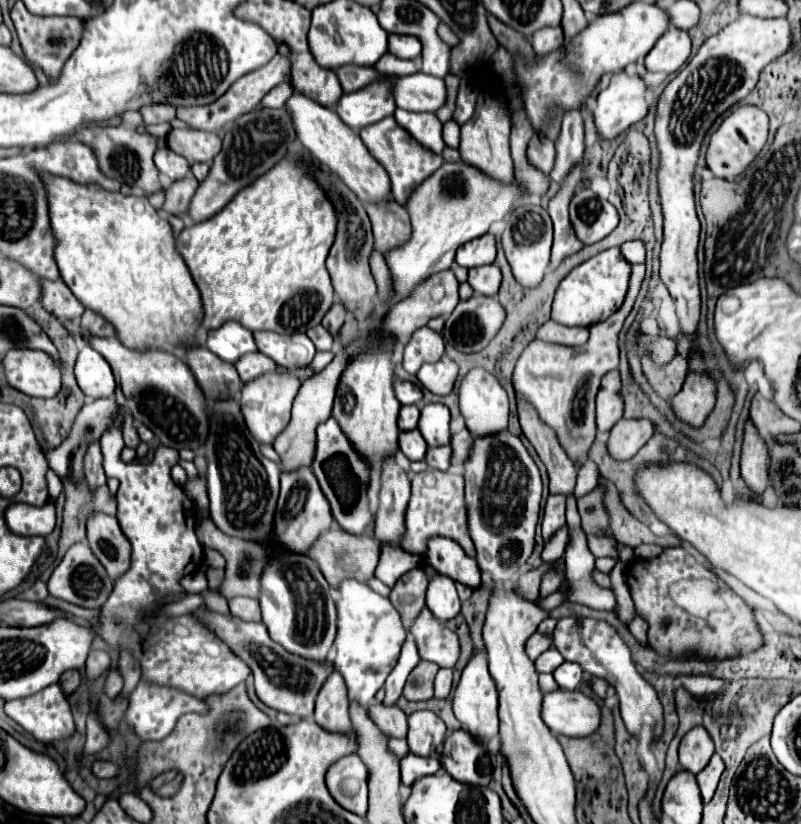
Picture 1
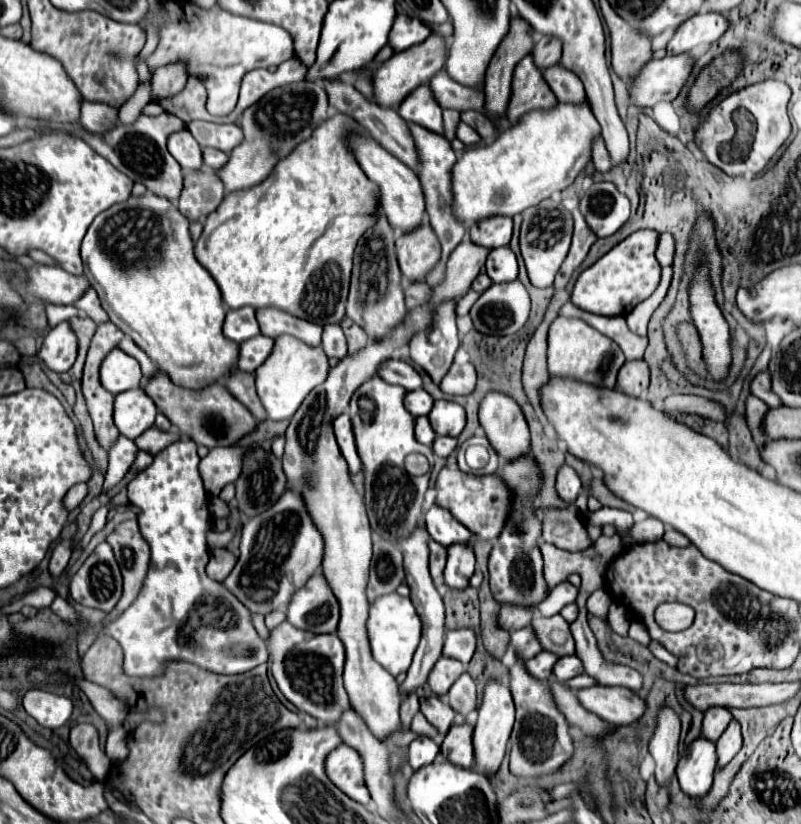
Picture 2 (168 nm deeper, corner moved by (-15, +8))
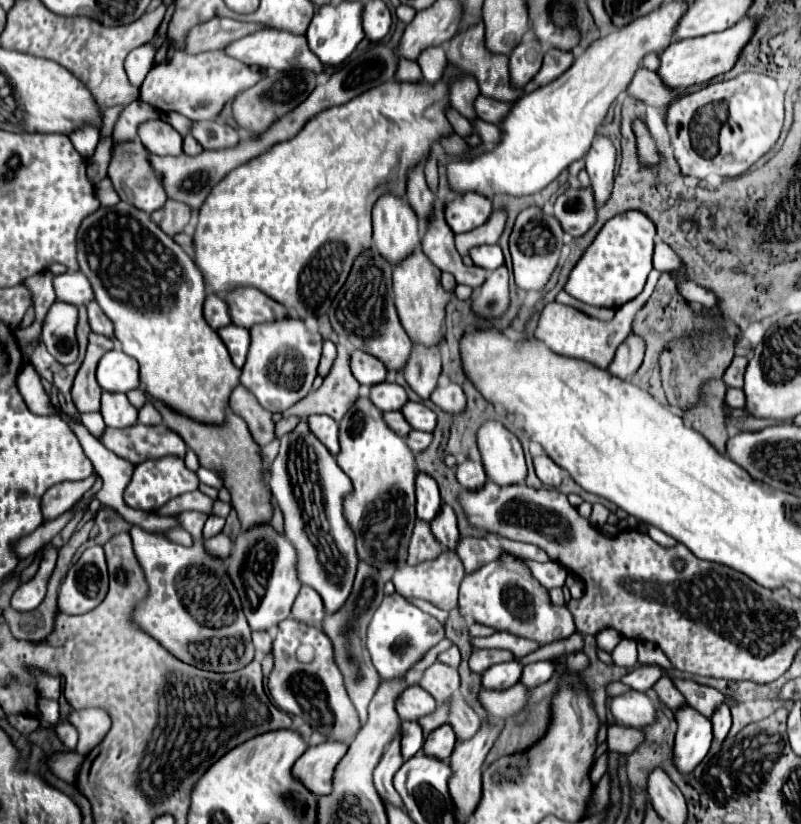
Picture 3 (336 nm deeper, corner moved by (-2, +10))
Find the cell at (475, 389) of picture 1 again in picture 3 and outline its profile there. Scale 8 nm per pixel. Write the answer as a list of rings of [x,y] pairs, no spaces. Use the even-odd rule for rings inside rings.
[[[488,419],[478,429],[478,449],[486,475],[498,485],[512,485],[526,479],[526,461],[518,437],[502,423]]]

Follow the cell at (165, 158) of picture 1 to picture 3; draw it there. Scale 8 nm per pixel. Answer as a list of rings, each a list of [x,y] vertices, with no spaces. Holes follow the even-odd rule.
[[[162,119],[146,121],[138,127],[138,137],[154,155],[182,155],[182,135]]]

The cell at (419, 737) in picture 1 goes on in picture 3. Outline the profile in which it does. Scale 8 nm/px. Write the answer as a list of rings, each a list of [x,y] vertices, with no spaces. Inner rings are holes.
[[[412,685],[404,693],[400,693],[400,697],[396,701],[396,711],[402,719],[416,721],[418,717],[434,713],[436,711],[436,701],[420,685]]]

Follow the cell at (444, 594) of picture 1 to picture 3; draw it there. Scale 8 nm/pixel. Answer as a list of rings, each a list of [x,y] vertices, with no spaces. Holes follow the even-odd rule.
[[[444,505],[436,517],[436,521],[430,523],[434,537],[442,545],[444,551],[456,551],[456,545],[460,541],[460,533],[456,527],[456,515],[450,505]]]

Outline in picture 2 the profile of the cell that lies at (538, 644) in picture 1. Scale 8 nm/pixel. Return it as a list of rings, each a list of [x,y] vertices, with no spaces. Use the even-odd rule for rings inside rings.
[[[531,627],[513,631],[511,637],[509,637],[509,647],[515,651],[515,655],[517,655],[519,659],[531,659],[531,657],[535,657],[537,653],[541,653],[539,641],[535,639],[535,633],[531,631]]]

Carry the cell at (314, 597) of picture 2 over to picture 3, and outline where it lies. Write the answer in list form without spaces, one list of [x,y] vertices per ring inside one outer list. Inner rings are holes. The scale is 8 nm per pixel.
[[[302,585],[298,597],[292,605],[292,617],[300,623],[322,629],[322,621],[326,617],[326,611],[324,611],[320,595],[314,589],[310,589],[308,585]]]

